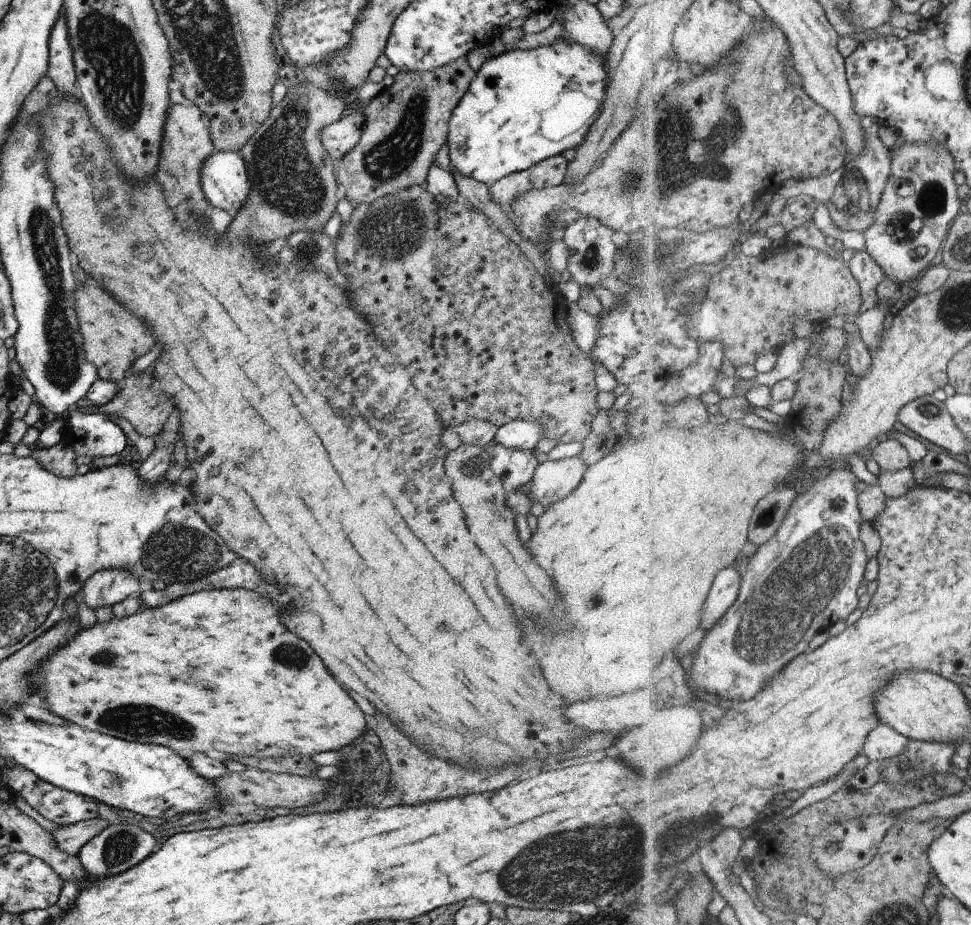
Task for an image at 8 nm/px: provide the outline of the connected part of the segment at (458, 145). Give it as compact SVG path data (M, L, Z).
M565 38L532 49L492 53L474 72L467 90L451 111L446 134L450 164L477 182L497 182L512 172L560 155L563 150L577 148L601 112L606 89L605 68L603 55L596 55L590 48Z

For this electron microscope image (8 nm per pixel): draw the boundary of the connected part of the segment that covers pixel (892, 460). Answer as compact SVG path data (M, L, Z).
M886 436L872 450L871 458L879 464L881 472L898 473L912 468L909 451L897 439Z

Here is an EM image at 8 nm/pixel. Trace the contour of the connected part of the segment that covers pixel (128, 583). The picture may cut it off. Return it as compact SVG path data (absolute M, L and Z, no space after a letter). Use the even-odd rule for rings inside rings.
M112 569L93 573L80 588L83 604L95 611L100 606L113 606L124 598L137 595L138 580L127 571Z

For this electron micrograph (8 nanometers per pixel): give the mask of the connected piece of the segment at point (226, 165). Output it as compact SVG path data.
M213 152L200 169L200 187L210 207L226 210L233 218L249 194L243 159L237 152Z

